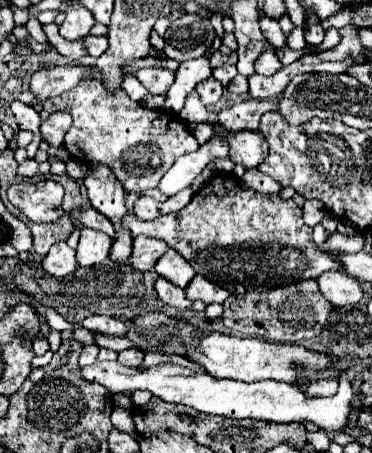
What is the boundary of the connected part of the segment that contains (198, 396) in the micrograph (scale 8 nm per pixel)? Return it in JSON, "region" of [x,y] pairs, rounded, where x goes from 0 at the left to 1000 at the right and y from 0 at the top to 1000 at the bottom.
{"region":[[[255,799],[218,817],[218,830],[239,843],[266,843],[293,870],[401,861],[444,887],[476,887],[524,901],[540,914],[589,914],[610,923],[685,923],[712,932],[841,932],[874,954],[927,954],[938,936],[938,879],[949,874],[944,839],[933,826],[911,830],[911,861],[890,879],[831,879],[809,852],[702,839],[691,848],[659,848],[616,834],[573,834],[556,821],[519,821],[470,804],[427,804],[406,812],[347,812],[325,799]]]}

